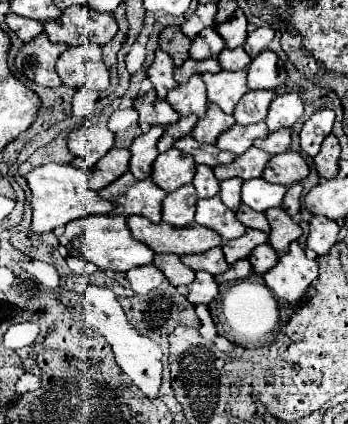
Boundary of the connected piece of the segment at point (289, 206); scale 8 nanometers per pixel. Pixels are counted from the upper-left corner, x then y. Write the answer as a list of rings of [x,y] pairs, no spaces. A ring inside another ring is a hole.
[[[295,183],[295,185],[287,187],[287,195],[285,195],[285,199],[283,199],[283,207],[285,207],[285,211],[287,211],[291,217],[297,215],[299,209],[301,209],[301,191],[303,191],[301,183]]]

